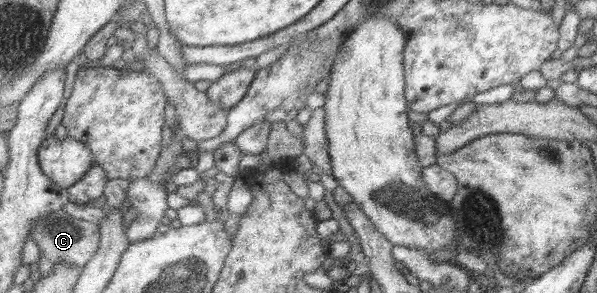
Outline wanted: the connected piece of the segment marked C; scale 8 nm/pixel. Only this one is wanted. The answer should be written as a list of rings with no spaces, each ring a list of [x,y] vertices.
[[[63,209],[33,220],[30,238],[39,243],[42,253],[51,262],[69,263],[69,265],[84,269],[100,250],[102,233],[97,223],[76,218]]]

